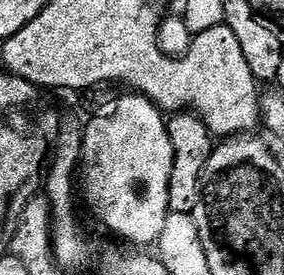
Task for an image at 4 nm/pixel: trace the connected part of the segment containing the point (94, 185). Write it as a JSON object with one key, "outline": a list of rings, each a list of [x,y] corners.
{"outline":[[[136,92],[126,95],[96,111],[83,128],[79,192],[107,229],[145,248],[157,242],[170,214],[167,201],[174,148],[164,113],[149,98]]]}

